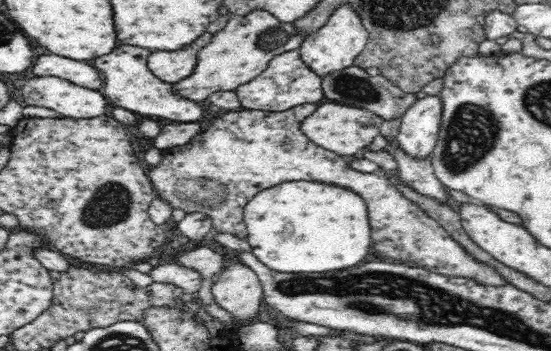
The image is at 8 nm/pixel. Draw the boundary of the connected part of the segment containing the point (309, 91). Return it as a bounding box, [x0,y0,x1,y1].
[235,50,324,114]

